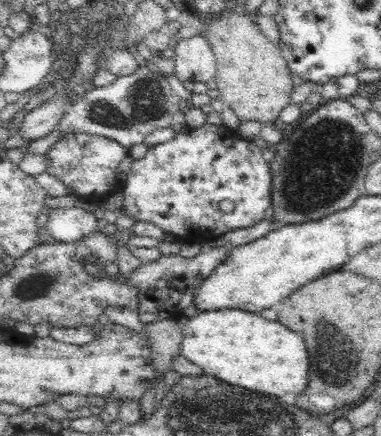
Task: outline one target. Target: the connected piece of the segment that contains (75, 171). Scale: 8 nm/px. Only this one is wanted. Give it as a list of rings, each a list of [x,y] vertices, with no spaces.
[[[66,133],[46,152],[50,158],[46,172],[63,182],[71,194],[85,196],[85,200],[93,203],[95,198],[105,197],[114,188],[118,180],[117,167],[127,154],[127,149],[109,138],[87,133]]]

